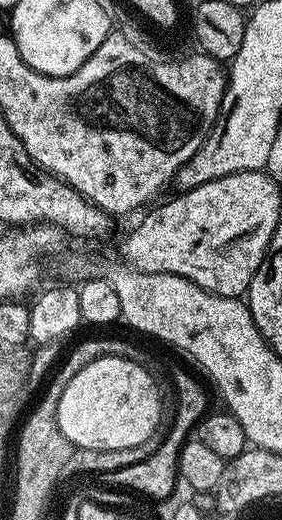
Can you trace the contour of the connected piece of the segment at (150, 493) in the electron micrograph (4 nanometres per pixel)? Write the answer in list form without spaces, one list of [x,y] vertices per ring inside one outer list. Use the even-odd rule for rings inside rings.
[[[178,370],[174,374],[173,393],[178,396],[178,411],[174,423],[166,430],[166,439],[148,460],[140,460],[140,464],[132,464],[132,468],[120,468],[108,475],[108,482],[114,490],[131,490],[134,494],[143,494],[146,498],[169,499],[173,486],[179,476],[178,454],[182,446],[195,433],[196,427],[208,413],[206,407],[206,390],[186,370]]]

